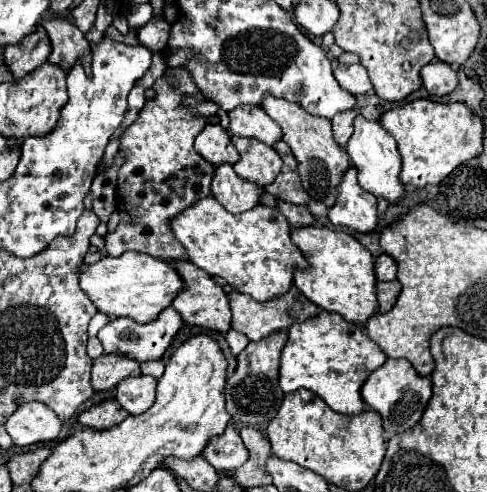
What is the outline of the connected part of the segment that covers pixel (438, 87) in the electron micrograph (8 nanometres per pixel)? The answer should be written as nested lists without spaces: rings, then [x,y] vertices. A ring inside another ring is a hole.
[[[432,61],[422,69],[422,83],[426,91],[434,97],[444,97],[458,87],[458,75],[454,67],[442,65],[442,61]]]

